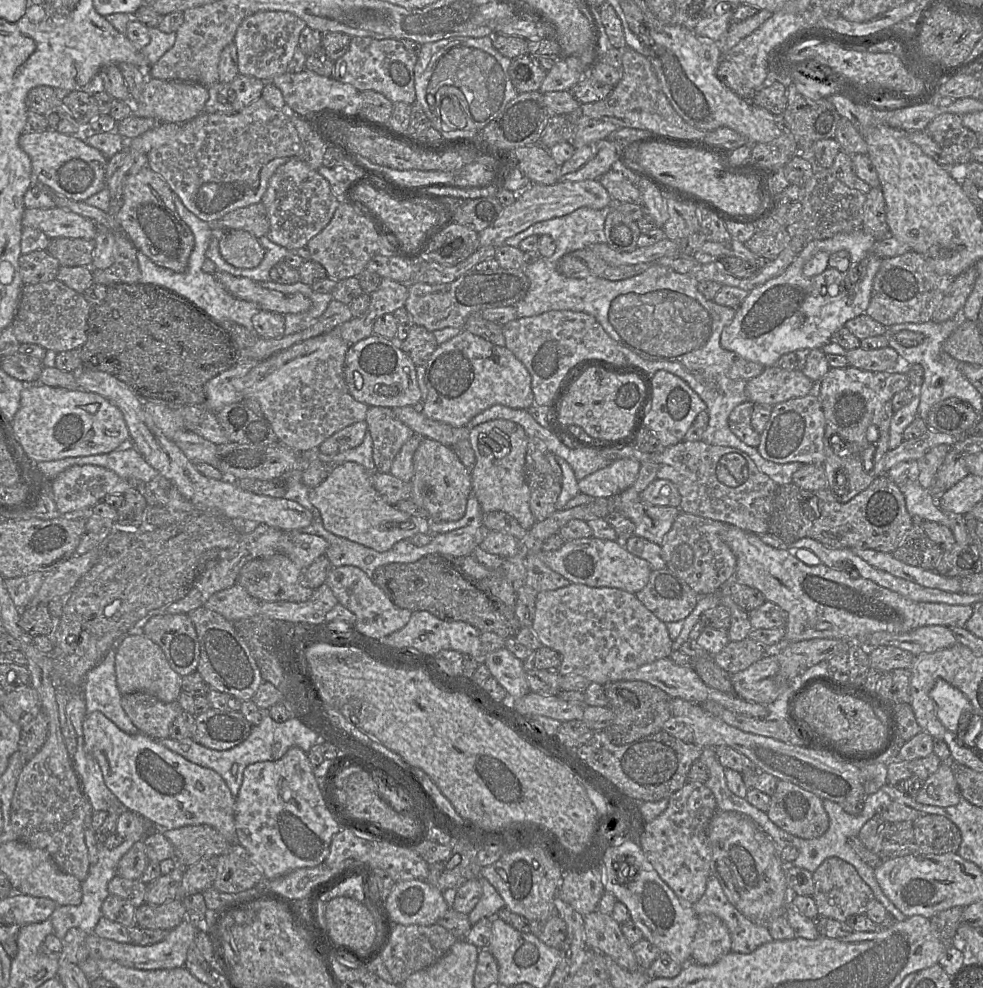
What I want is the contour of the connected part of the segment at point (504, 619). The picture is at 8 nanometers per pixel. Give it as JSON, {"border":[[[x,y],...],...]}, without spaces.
{"border":[[[429,554],[414,563],[390,563],[376,568],[371,580],[398,607],[410,611],[428,611],[445,621],[462,621],[480,632],[492,632],[502,638],[515,637],[522,628],[515,608],[508,607],[485,593],[482,580],[465,574],[459,567],[461,559]]]}

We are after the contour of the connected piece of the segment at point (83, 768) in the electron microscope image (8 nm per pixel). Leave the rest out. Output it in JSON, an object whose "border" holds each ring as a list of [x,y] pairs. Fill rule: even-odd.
{"border":[[[76,749],[71,762],[92,809],[95,812],[106,811],[117,815],[127,810],[107,788],[97,761],[89,753],[86,755],[86,761],[87,763],[84,763],[84,755],[80,749]]]}

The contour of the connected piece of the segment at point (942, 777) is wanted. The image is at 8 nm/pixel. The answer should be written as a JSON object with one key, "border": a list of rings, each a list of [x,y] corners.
{"border":[[[943,762],[938,770],[924,781],[923,786],[914,799],[918,803],[937,807],[956,806],[959,803],[960,790],[949,762]]]}

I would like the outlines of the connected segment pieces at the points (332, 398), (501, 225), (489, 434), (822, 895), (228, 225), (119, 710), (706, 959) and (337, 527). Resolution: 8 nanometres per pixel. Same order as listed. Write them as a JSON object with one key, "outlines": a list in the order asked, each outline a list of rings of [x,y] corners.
{"outlines":[[[[324,333],[274,354],[259,362],[243,378],[243,400],[254,398],[260,403],[280,443],[299,453],[317,450],[336,432],[366,419],[369,406],[356,401],[345,383],[344,363],[350,346],[337,335]]],[[[598,179],[558,181],[549,185],[533,183],[524,191],[518,193],[514,203],[505,206],[500,216],[491,225],[478,233],[479,246],[494,246],[499,248],[504,245],[506,239],[520,233],[537,222],[565,216],[581,207],[602,209],[611,206],[612,203],[611,196]]],[[[490,420],[472,428],[469,434],[469,441],[476,457],[476,464],[471,471],[472,491],[475,493],[483,512],[505,512],[514,517],[525,530],[531,529],[536,520],[530,509],[530,490],[525,480],[525,463],[529,436],[524,428],[510,420]]],[[[838,857],[824,860],[812,874],[814,892],[812,897],[816,903],[818,914],[844,922],[855,914],[865,914],[867,904],[875,899],[871,888],[863,881],[851,864]]],[[[261,202],[236,209],[211,223],[215,226],[215,234],[228,230],[244,230],[256,238],[266,236],[270,227],[267,211]]],[[[119,638],[105,657],[91,669],[83,683],[86,714],[103,713],[123,732],[135,735],[139,732],[121,706],[122,694],[117,687],[115,654],[123,638]]],[[[698,915],[698,928],[691,944],[691,961],[712,965],[731,952],[731,936],[725,923],[716,915]]],[[[355,462],[335,466],[329,477],[309,490],[308,499],[320,512],[324,528],[332,534],[377,552],[416,534],[428,532],[430,519],[412,516],[384,501],[371,483],[371,471]]]]}

